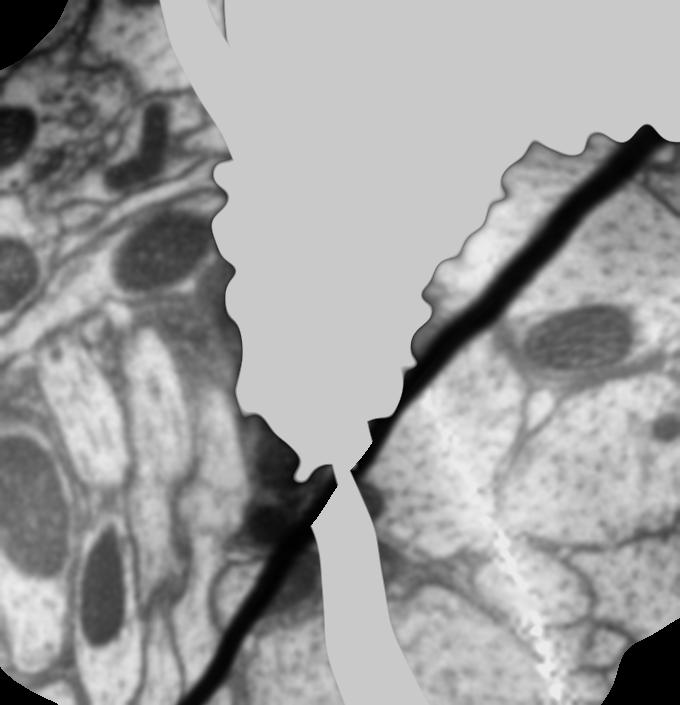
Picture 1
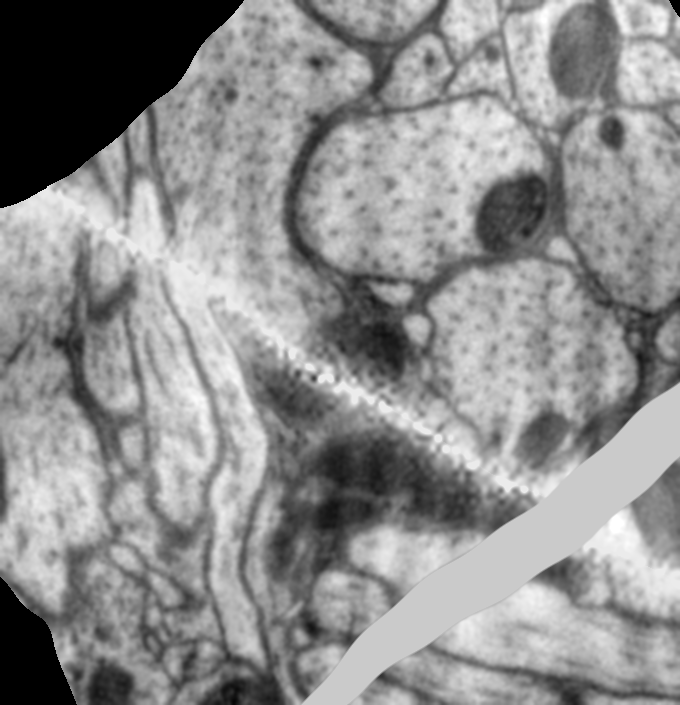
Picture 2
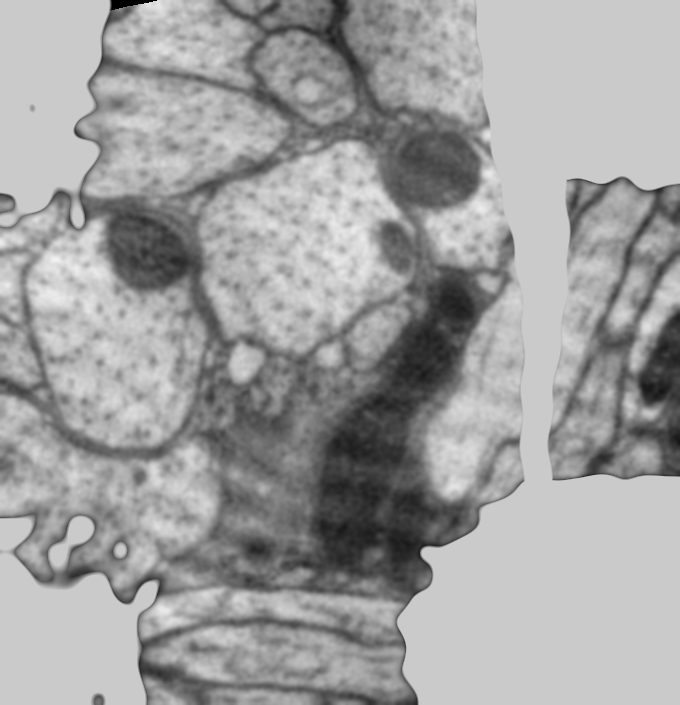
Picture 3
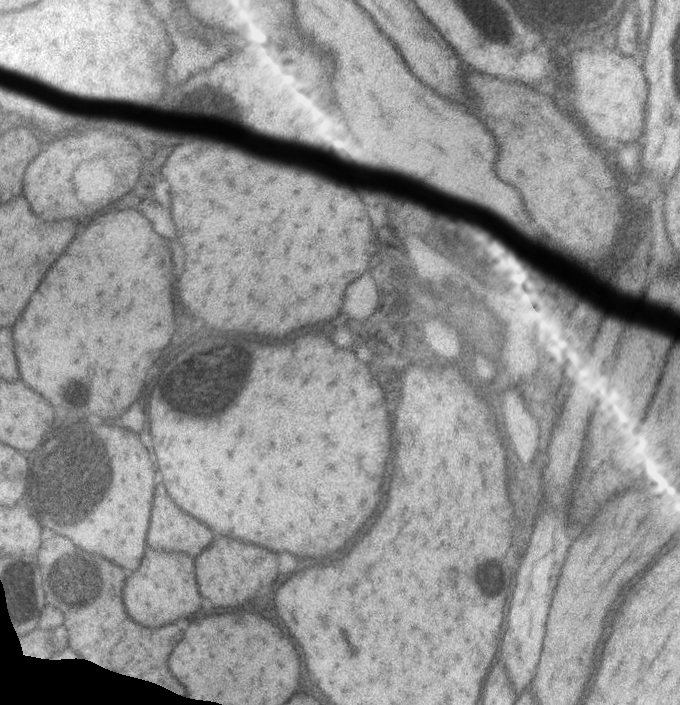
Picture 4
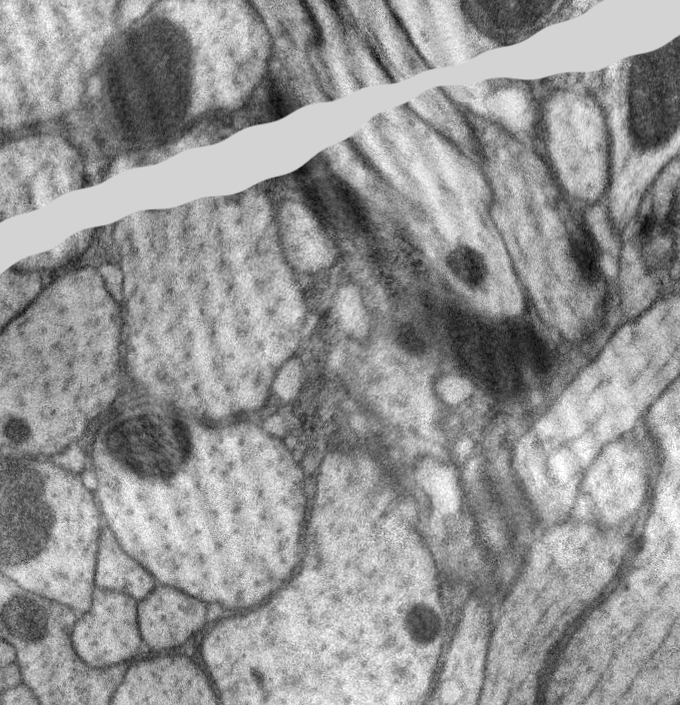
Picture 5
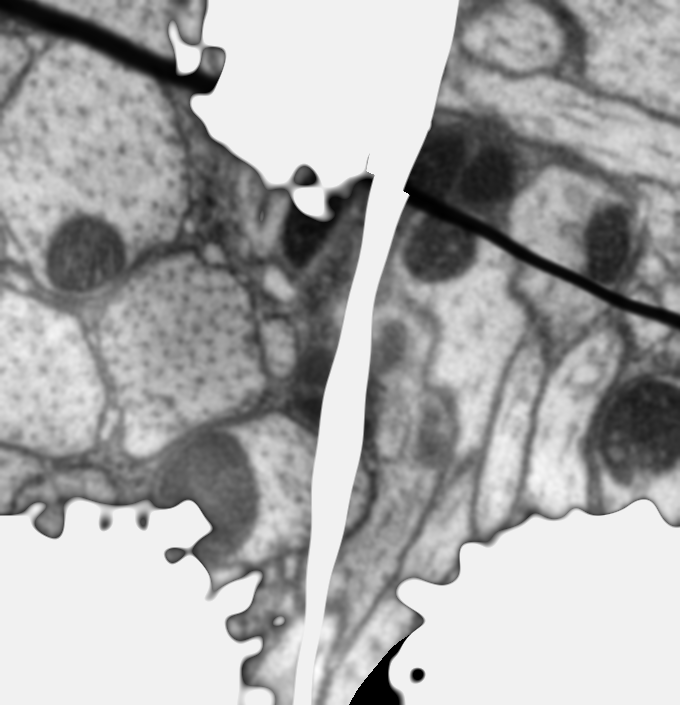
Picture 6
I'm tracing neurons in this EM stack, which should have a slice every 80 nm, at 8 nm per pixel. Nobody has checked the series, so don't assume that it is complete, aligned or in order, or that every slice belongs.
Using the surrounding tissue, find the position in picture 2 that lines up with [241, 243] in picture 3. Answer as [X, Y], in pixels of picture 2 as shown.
[515, 298]

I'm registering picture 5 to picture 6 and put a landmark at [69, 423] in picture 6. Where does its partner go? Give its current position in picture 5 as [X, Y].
[77, 303]

